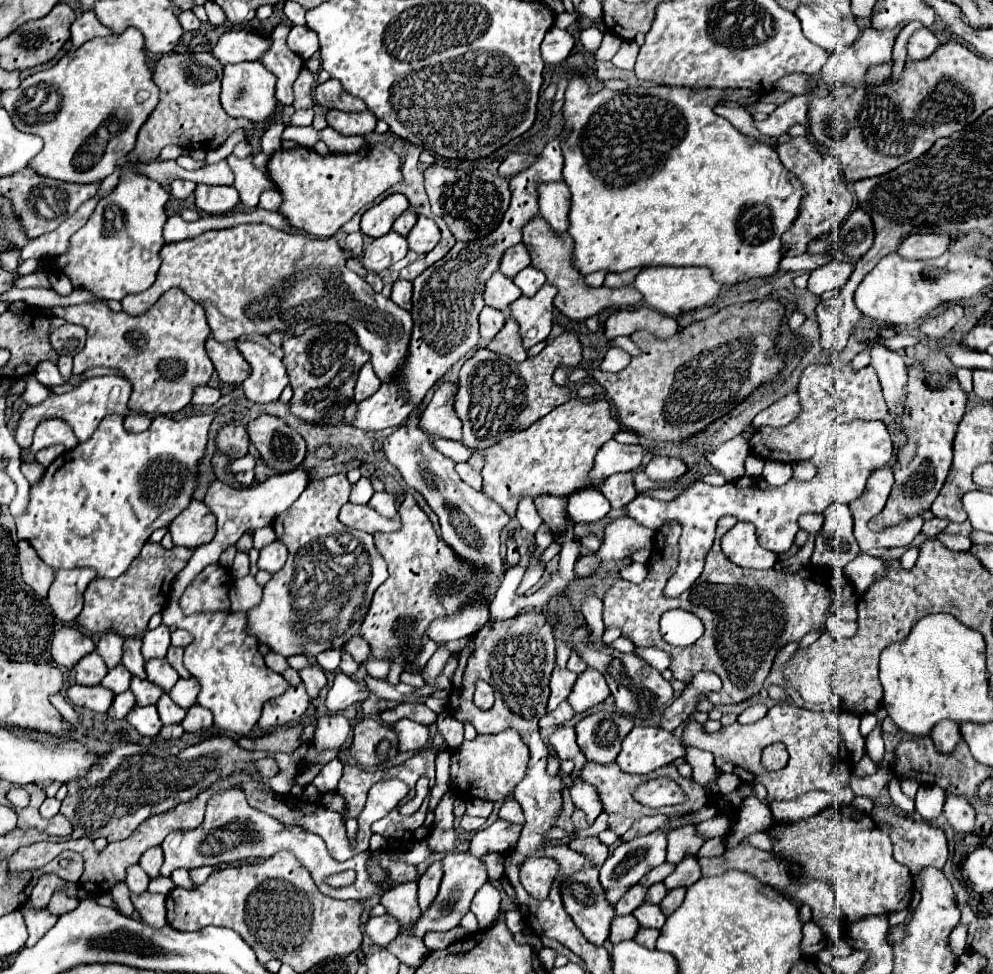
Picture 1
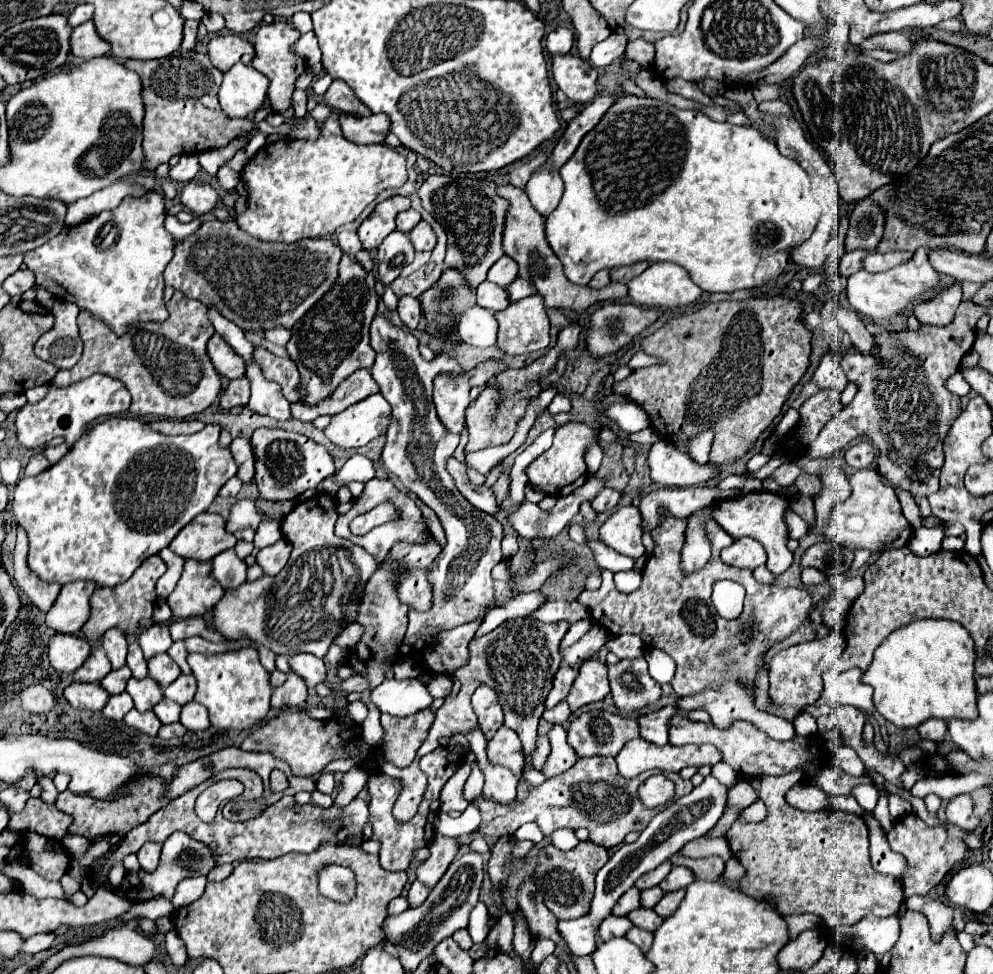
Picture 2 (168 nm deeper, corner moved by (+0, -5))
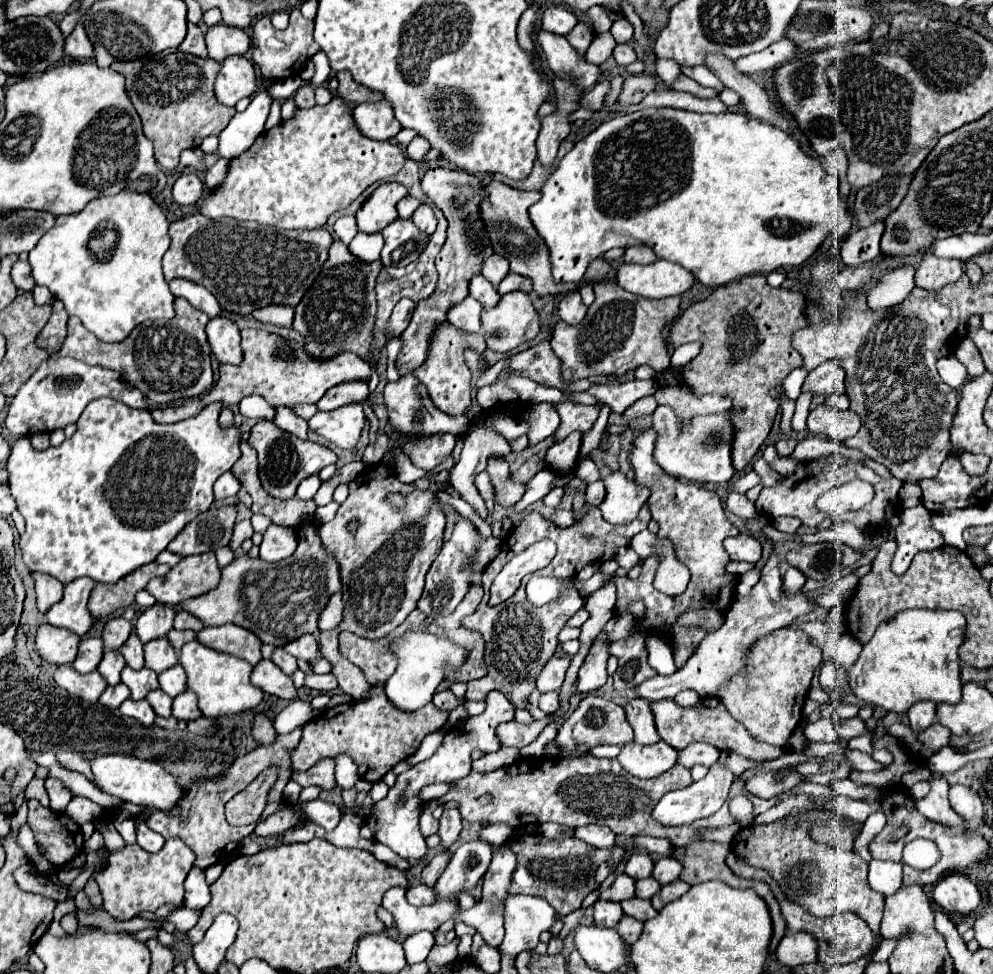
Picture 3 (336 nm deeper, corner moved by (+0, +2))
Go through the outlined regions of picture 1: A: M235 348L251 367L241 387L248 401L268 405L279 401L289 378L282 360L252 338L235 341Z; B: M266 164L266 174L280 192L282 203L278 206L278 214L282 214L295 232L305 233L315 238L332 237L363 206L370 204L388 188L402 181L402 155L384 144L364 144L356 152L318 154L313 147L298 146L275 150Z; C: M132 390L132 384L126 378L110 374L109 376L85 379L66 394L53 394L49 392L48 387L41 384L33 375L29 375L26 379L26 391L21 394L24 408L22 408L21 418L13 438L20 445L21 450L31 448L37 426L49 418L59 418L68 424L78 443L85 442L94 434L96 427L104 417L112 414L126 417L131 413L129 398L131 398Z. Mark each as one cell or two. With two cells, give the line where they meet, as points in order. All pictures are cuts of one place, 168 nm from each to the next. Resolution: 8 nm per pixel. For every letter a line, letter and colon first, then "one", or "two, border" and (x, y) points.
A: one
B: one
C: two, border (49, 392), (41, 401), (24, 406)

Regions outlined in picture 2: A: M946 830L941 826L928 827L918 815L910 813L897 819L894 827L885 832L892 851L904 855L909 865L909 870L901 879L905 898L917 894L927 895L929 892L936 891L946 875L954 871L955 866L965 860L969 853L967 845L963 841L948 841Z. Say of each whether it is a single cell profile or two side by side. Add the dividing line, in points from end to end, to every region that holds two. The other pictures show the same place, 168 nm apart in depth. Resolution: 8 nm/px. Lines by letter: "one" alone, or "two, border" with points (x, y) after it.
A: one

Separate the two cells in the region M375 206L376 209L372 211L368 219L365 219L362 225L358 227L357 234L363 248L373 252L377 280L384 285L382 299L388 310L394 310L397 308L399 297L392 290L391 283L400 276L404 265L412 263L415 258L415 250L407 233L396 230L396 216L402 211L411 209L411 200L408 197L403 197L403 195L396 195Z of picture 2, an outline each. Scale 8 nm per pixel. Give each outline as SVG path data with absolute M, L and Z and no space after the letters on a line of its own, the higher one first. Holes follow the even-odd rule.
M396 195L375 205L368 219L358 227L358 238L365 250L374 252L383 239L396 230L396 216L411 209L411 200L403 195Z
M392 231L390 235L387 235L386 239L383 239L380 246L373 252L374 260L375 260L375 271L377 280L384 285L384 295L382 295L382 299L384 303L386 303L386 307L388 310L394 310L397 308L399 297L392 290L391 283L400 276L402 268L404 265L408 265L412 263L415 258L415 250L412 246L412 242L407 235L407 233L401 233L400 231Z

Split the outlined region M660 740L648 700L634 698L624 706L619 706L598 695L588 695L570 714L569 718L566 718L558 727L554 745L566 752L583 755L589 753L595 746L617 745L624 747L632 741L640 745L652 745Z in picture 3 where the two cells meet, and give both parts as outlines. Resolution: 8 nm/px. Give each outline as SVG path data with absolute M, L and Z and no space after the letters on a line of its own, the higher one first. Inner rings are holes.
M588 695L569 718L558 727L554 745L569 753L589 753L595 746L617 745L624 747L633 741L633 731L626 720L624 707L600 696Z
M634 698L624 706L626 720L633 731L633 741L640 745L652 745L660 742L656 731L654 716L648 700Z

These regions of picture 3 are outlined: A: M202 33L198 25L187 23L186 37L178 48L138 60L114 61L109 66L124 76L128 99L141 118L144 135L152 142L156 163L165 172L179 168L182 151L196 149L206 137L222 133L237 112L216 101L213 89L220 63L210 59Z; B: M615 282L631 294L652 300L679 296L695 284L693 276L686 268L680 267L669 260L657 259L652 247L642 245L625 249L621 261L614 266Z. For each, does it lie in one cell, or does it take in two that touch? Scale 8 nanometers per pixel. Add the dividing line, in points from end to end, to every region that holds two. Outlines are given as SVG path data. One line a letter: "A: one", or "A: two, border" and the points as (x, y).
A: two, border (177, 49), (191, 55), (208, 58)
B: two, border (656, 260), (646, 264), (621, 261)

